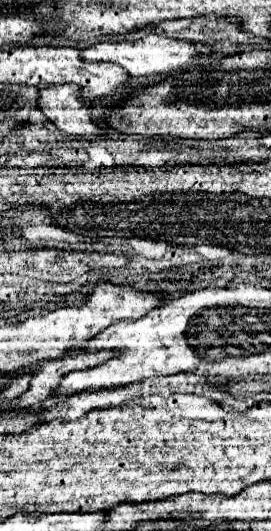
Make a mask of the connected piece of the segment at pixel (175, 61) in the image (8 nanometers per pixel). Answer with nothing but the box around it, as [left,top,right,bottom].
[80,35,194,77]

